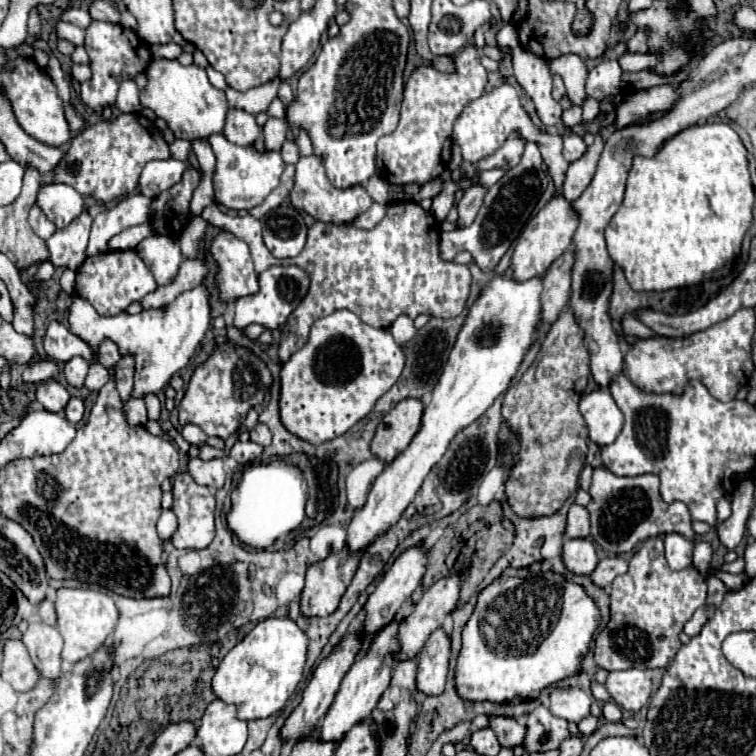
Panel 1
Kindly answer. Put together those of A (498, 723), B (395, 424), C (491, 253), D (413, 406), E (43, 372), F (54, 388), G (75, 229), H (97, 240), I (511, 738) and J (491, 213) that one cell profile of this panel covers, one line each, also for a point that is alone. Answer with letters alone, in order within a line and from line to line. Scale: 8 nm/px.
A I
B D
C J
E
F
G
H

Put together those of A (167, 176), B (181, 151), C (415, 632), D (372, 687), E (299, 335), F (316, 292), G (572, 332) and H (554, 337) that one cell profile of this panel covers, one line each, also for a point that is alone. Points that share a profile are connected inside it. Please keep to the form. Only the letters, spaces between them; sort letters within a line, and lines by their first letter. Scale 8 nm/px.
A
B
C
D
E F
G H

